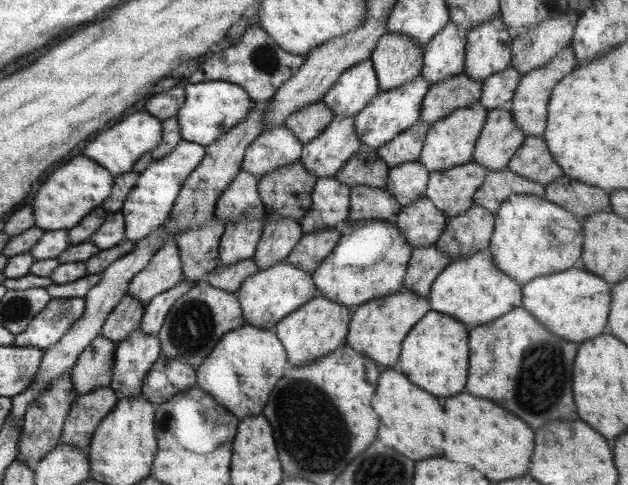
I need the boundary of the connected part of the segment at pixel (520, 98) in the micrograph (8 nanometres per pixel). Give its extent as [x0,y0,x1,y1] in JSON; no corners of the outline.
[507,45,576,136]

